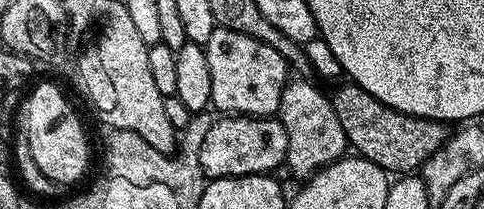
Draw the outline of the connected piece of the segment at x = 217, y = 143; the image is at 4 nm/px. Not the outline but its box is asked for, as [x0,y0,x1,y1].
[198,114,288,180]

